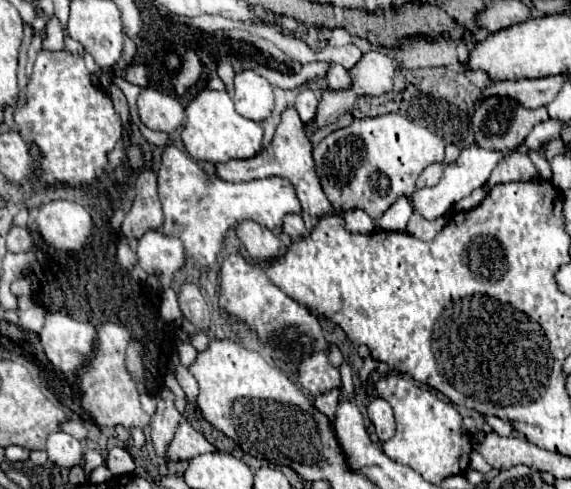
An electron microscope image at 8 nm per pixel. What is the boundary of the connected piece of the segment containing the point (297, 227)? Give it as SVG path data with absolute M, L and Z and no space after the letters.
M299 214L285 216L285 220L283 220L283 232L289 234L289 236L303 236L303 238L309 234L309 230L305 228L305 224L303 224Z

